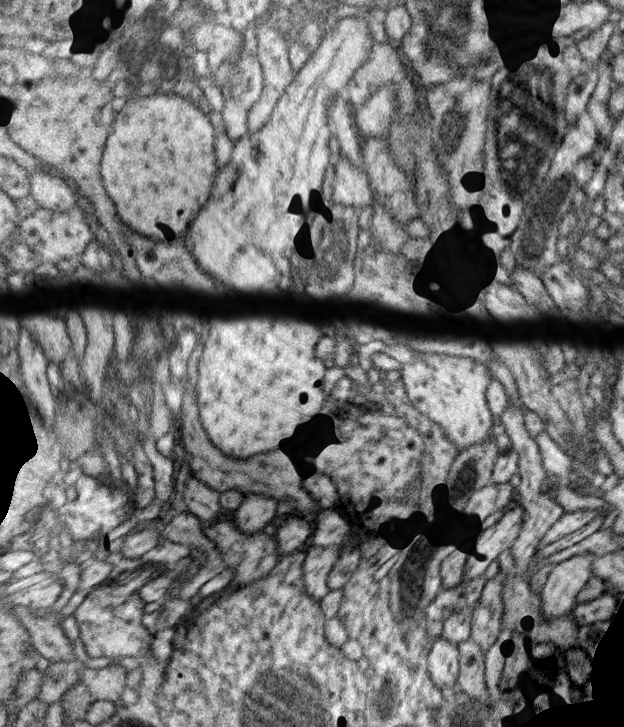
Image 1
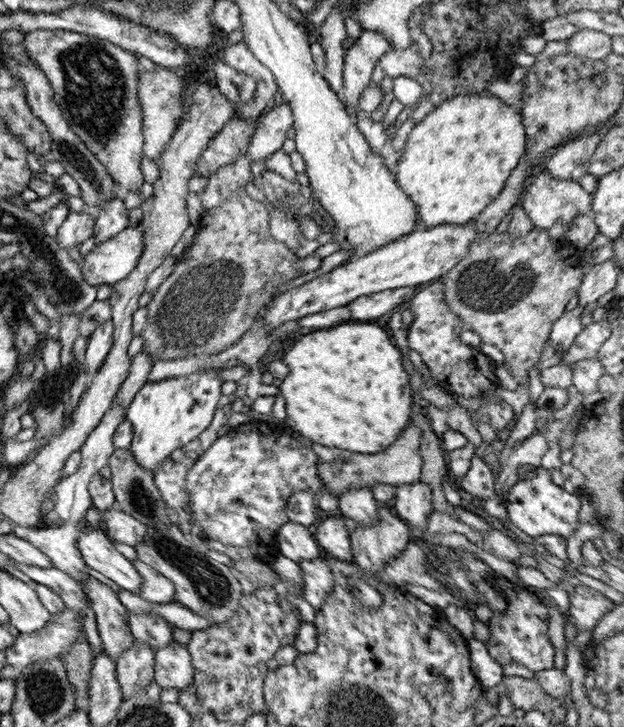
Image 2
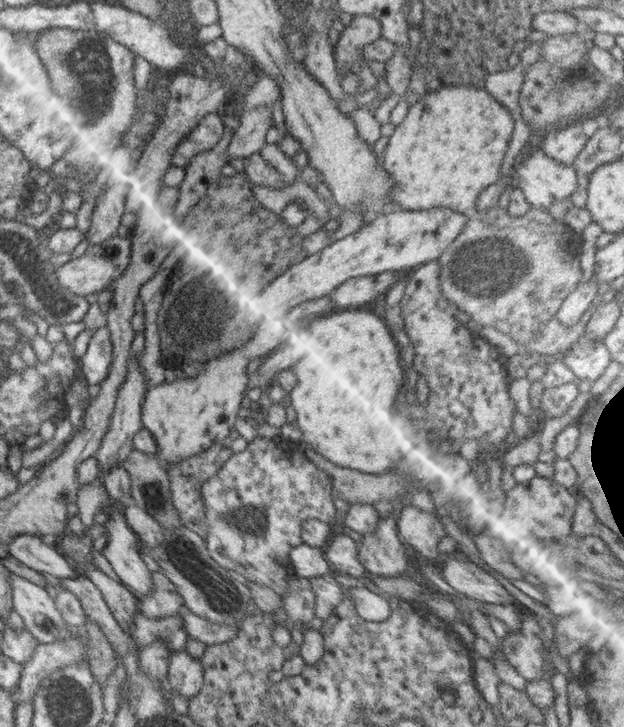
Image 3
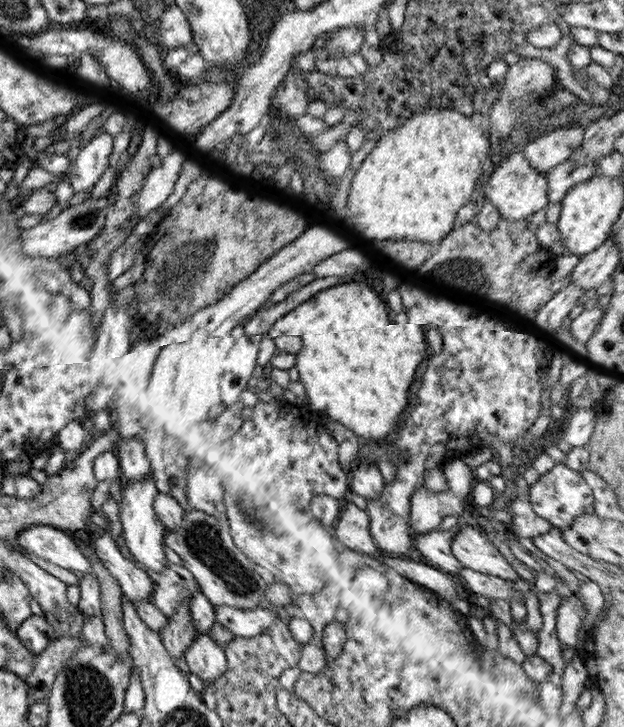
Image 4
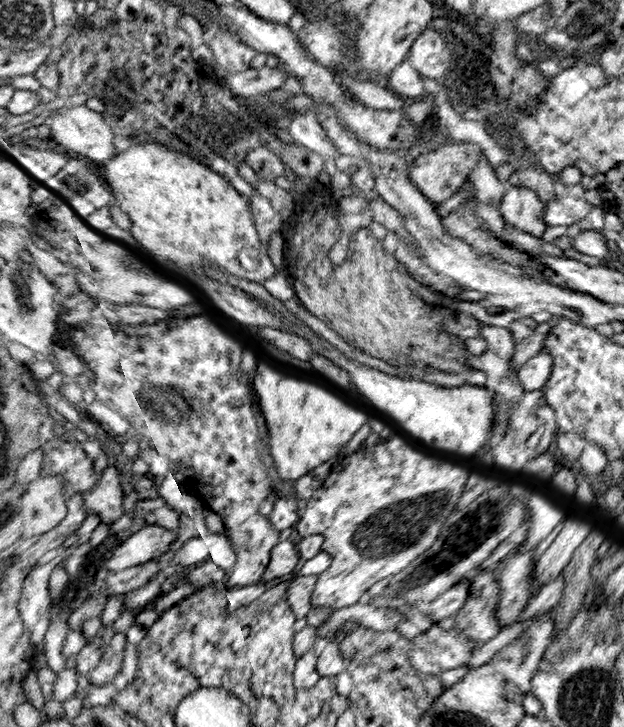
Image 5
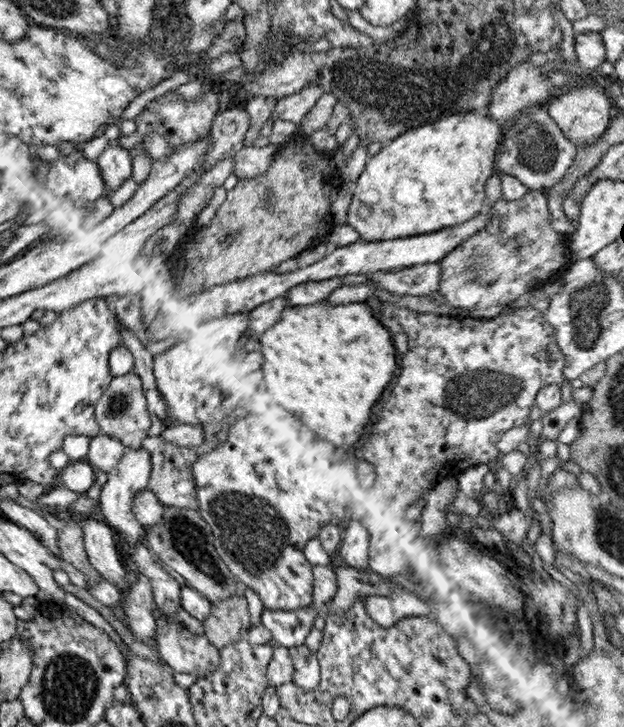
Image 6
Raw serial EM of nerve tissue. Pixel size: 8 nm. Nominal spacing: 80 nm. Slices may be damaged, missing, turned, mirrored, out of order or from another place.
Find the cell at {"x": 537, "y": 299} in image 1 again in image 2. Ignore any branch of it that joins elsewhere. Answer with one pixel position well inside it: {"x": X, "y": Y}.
{"x": 114, "y": 216}

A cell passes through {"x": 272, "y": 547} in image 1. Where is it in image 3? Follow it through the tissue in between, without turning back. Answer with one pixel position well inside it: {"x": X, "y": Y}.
{"x": 380, "y": 553}

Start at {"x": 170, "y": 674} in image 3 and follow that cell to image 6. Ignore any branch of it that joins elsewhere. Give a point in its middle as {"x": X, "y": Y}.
{"x": 180, "y": 639}

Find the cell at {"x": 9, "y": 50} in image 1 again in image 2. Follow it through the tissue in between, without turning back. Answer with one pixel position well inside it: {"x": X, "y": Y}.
{"x": 596, "y": 45}

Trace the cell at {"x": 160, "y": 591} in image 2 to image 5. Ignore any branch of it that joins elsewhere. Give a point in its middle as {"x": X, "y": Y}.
{"x": 517, "y": 571}

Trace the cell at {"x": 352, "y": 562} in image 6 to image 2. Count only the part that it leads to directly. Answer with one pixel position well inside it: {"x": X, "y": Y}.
{"x": 332, "y": 536}

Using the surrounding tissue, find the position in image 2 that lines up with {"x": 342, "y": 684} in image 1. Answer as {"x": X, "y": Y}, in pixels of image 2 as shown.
{"x": 294, "y": 688}

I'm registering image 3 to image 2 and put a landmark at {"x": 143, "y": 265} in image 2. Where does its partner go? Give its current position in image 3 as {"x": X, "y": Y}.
{"x": 136, "y": 276}

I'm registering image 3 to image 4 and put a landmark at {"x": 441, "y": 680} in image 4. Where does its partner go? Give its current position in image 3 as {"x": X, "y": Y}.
{"x": 419, "y": 688}

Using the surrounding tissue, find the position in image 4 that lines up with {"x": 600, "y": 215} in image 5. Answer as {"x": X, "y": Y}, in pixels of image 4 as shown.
{"x": 23, "y": 166}

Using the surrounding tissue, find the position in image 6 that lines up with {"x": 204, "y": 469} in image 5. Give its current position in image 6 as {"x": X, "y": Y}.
{"x": 439, "y": 447}

